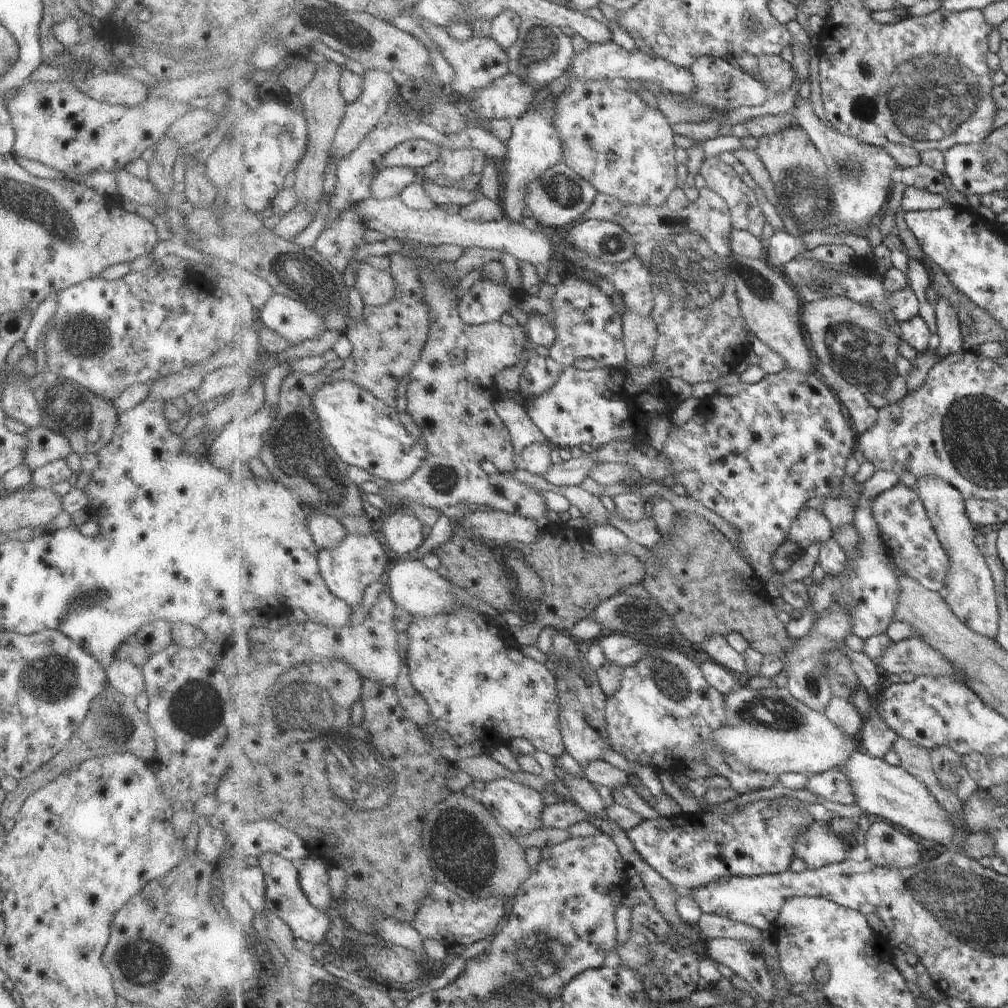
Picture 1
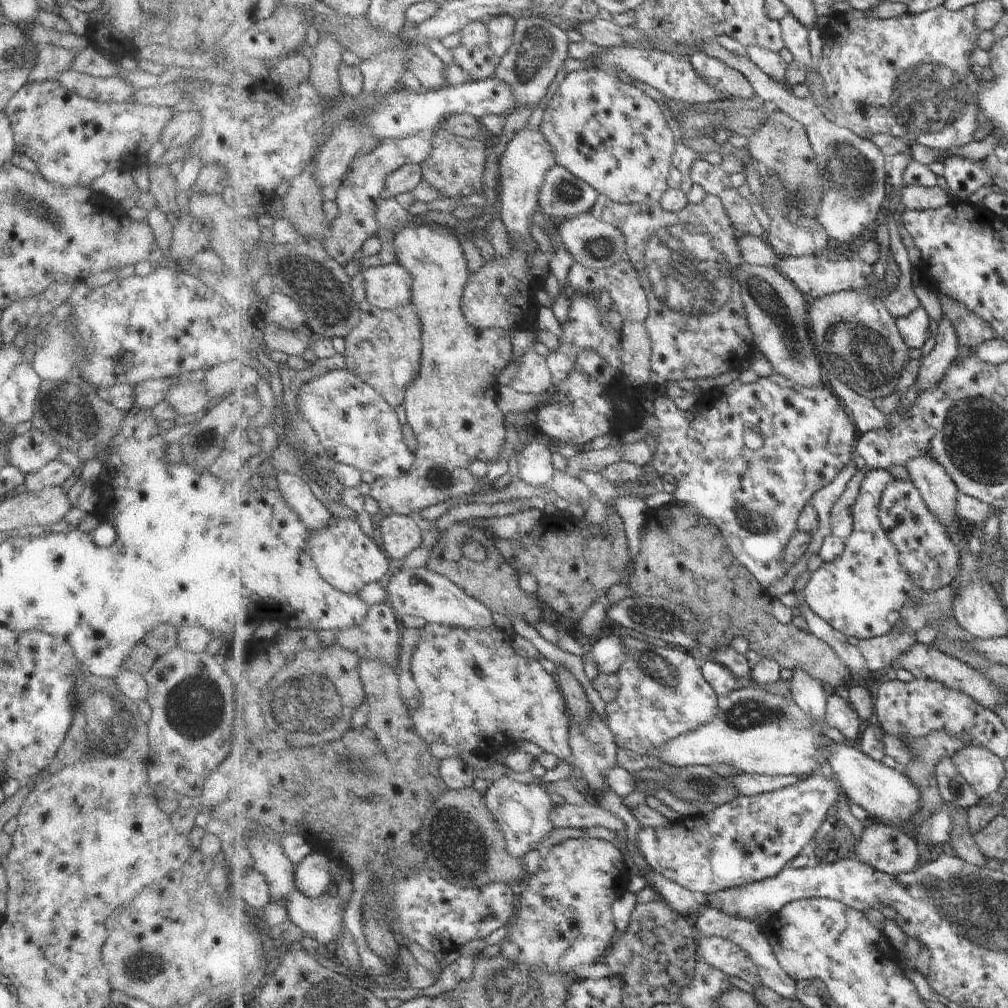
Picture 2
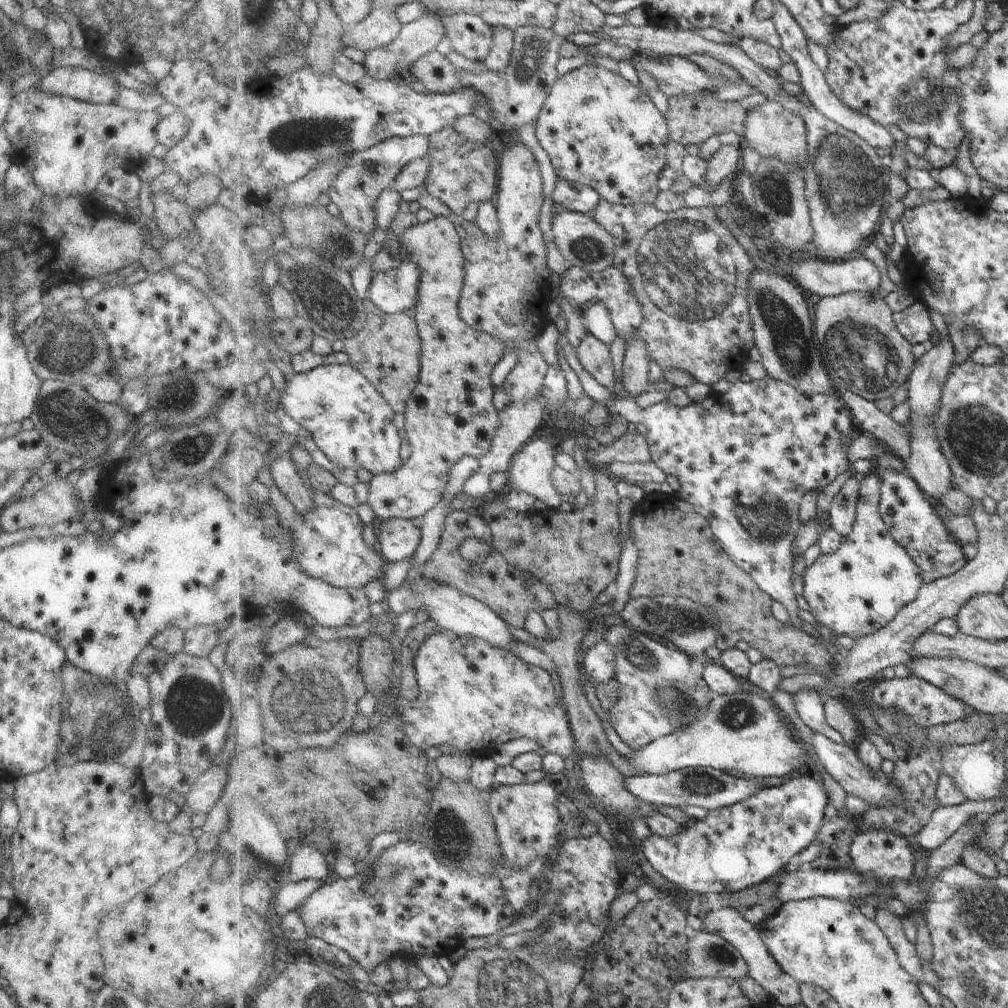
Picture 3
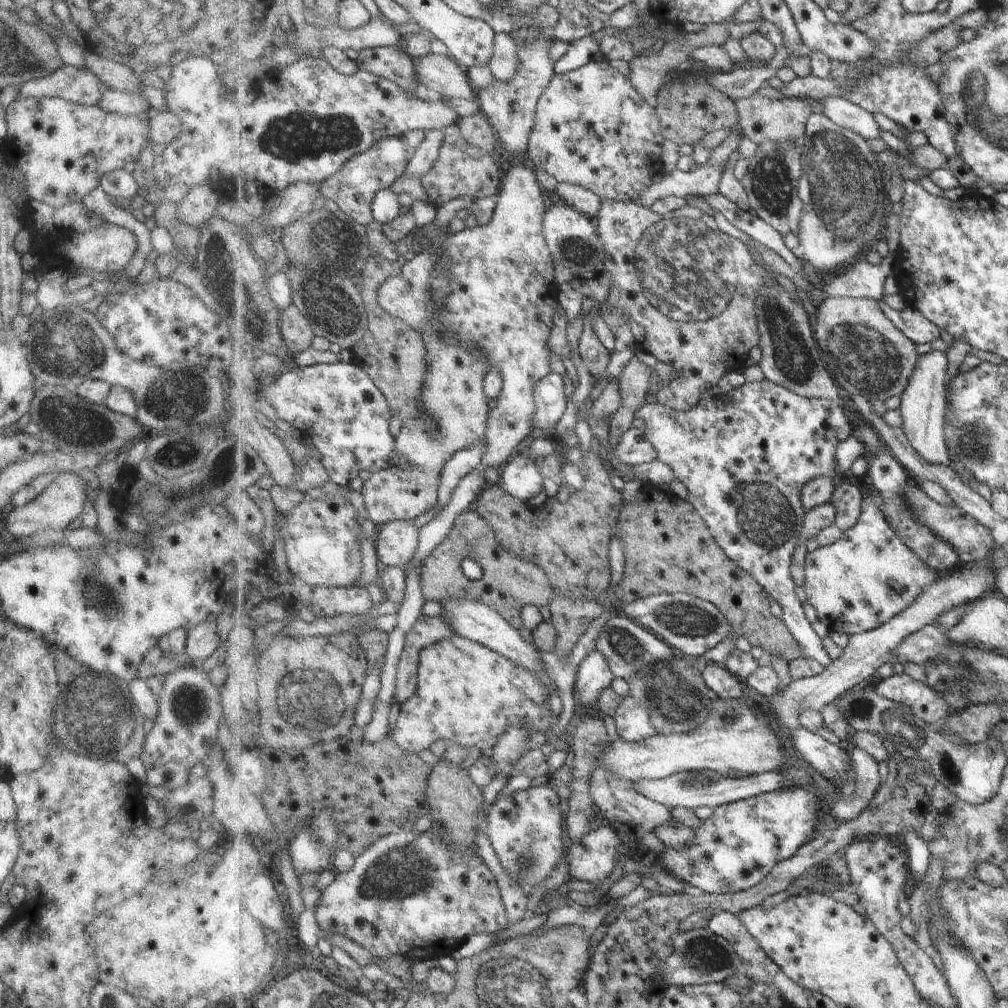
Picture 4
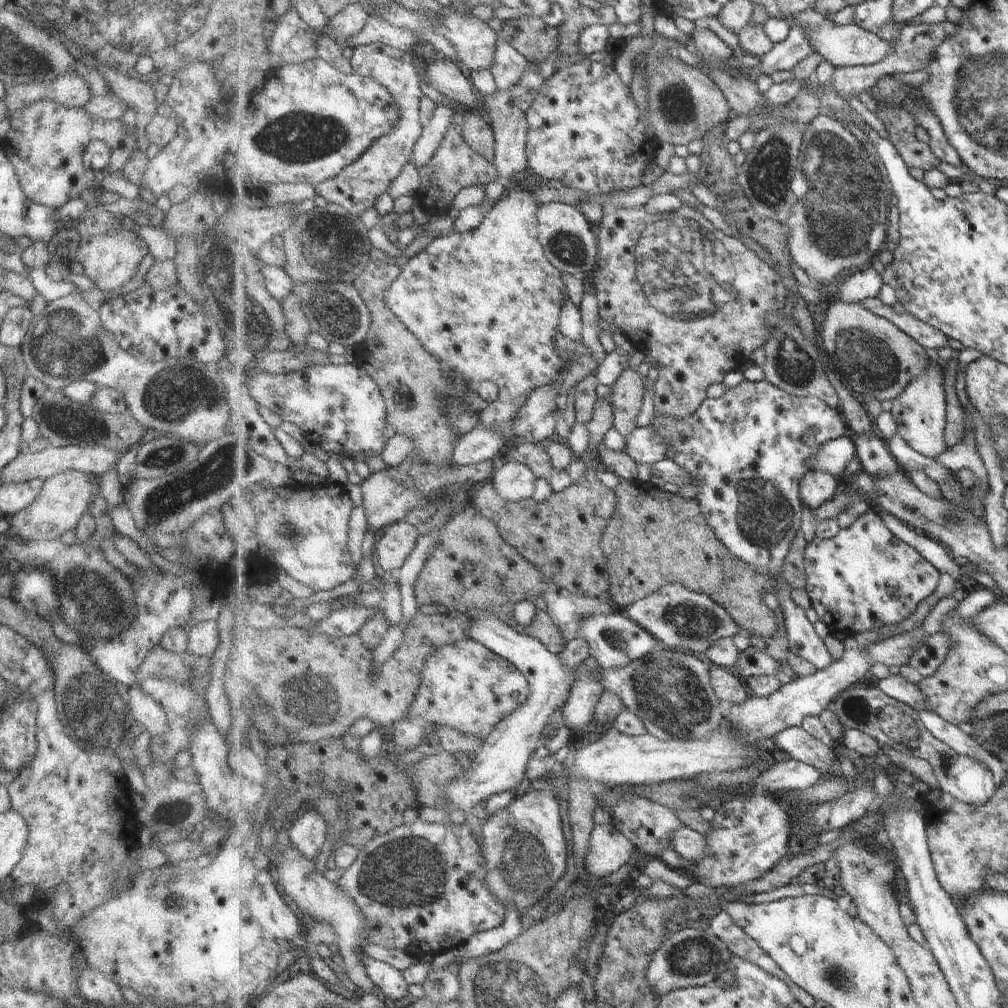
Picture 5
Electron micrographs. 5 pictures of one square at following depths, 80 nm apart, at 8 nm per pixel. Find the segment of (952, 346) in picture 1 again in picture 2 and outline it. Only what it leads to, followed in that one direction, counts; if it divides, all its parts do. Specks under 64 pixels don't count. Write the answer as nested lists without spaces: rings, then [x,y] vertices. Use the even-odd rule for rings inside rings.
[[[945,312],[938,323],[935,339],[936,345],[930,354],[921,360],[915,380],[922,391],[937,388],[952,362],[960,357],[960,340],[952,320],[945,315]]]

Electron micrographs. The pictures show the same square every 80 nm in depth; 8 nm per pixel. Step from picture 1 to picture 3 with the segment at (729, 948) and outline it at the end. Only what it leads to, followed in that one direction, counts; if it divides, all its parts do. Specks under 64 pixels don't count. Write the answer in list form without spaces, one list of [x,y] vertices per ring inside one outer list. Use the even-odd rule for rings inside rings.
[[[703,930],[690,939],[690,946],[686,962],[682,967],[686,970],[685,979],[696,979],[697,977],[727,977],[735,980],[739,978],[747,978],[750,976],[750,968],[748,962],[743,958],[743,955],[733,944],[721,936],[707,933]]]

